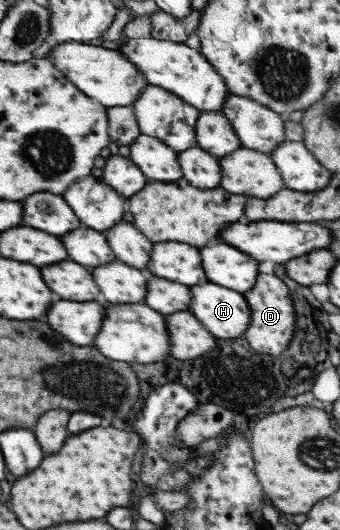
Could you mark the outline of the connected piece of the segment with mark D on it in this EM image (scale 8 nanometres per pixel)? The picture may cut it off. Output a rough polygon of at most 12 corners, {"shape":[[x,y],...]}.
{"shape":[[257,273],[243,293],[243,337],[280,355],[292,337],[294,308],[274,274]]}

